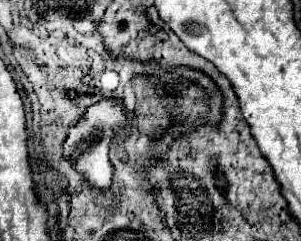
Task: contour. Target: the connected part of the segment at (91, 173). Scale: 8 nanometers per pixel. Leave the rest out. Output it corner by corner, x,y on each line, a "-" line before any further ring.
108,96
102,98
96,104
90,104
80,118
68,128
68,136
64,140
64,158
68,158
74,166
74,170
92,186
98,190
108,190
114,182
114,166
110,160
110,146
114,142
116,132
130,126
130,122
138,122
138,112
128,110
124,100

